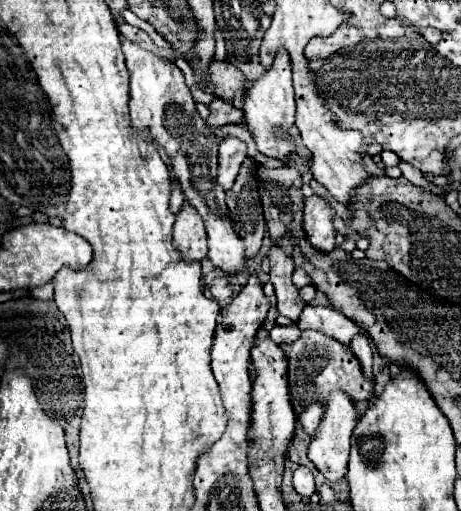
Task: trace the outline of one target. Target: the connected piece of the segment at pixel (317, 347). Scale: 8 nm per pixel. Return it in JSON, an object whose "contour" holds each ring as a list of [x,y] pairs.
{"contour":[[[303,330],[295,342],[281,344],[281,348],[287,354],[287,362],[289,362],[287,376],[289,376],[291,404],[309,436],[313,436],[317,428],[317,420],[321,418],[325,406],[325,392],[333,388],[345,388],[345,392],[349,392],[353,402],[365,400],[365,408],[361,408],[361,414],[367,410],[369,400],[373,396],[373,384],[365,384],[365,378],[361,376],[361,368],[357,368],[357,362],[353,360],[353,352],[349,352],[349,348],[315,330]]]}

